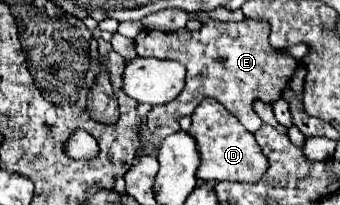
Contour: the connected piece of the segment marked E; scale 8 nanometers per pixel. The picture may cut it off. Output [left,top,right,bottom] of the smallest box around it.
[134,18,296,138]

